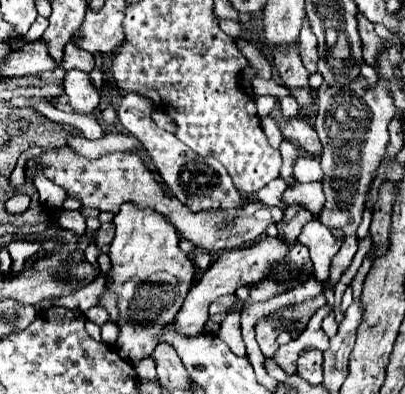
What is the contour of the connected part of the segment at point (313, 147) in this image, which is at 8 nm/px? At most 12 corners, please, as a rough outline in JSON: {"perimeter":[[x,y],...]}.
{"perimeter":[[279,105],[271,117],[285,139],[295,137],[311,155],[323,147],[309,121],[293,117],[287,125],[279,121]]}

